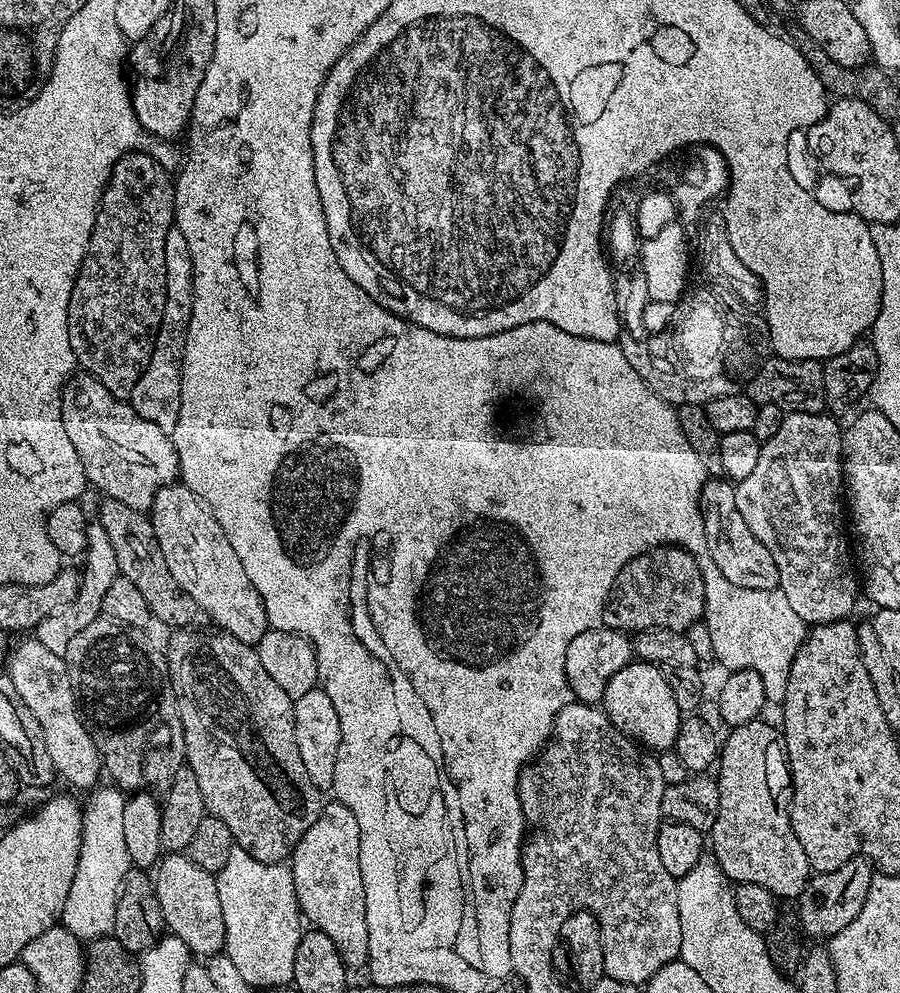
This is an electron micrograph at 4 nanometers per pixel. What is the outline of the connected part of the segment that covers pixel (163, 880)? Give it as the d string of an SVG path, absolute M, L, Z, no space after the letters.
M168 854L154 872L156 897L162 910L164 927L171 935L182 938L189 953L209 958L224 947L222 906L218 902L215 875L198 866L186 854Z

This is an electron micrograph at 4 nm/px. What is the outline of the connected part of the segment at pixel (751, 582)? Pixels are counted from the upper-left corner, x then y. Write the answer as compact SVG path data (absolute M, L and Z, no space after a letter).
M724 478L707 479L704 492L700 495L700 503L704 514L705 533L720 532L713 544L711 541L710 559L718 566L718 570L722 570L724 577L734 586L750 590L779 589L778 566L770 550L766 550L766 546L762 546L762 542L758 542L754 534L750 534L750 526L746 526L742 514L738 514L735 487Z

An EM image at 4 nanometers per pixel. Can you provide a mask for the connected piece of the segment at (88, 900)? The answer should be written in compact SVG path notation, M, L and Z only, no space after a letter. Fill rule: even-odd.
M107 787L95 789L87 802L83 803L79 864L60 915L63 927L70 929L81 940L100 939L111 935L120 887L132 868L126 836L123 833L126 798L121 789Z

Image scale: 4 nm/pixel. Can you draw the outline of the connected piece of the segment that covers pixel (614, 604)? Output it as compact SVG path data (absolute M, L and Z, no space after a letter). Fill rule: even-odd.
M673 547L672 576L664 569L668 556L664 550L653 550L636 556L616 575L616 581L604 604L603 627L635 634L648 628L669 628L687 633L691 624L699 625L704 615L704 579L700 563L693 553Z

